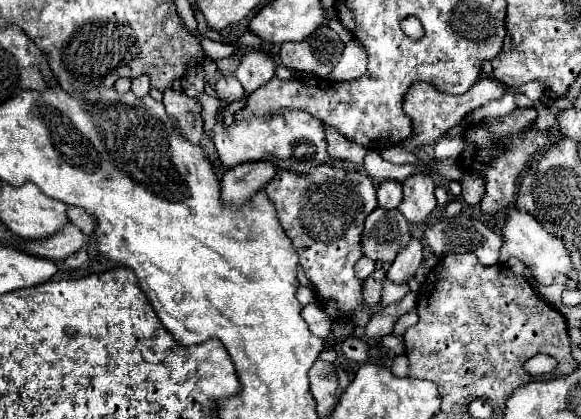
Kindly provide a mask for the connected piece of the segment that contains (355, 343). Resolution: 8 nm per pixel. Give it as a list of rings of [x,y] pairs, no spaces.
[[[348,338],[342,342],[342,352],[348,360],[364,364],[368,360],[368,344],[360,338]]]

